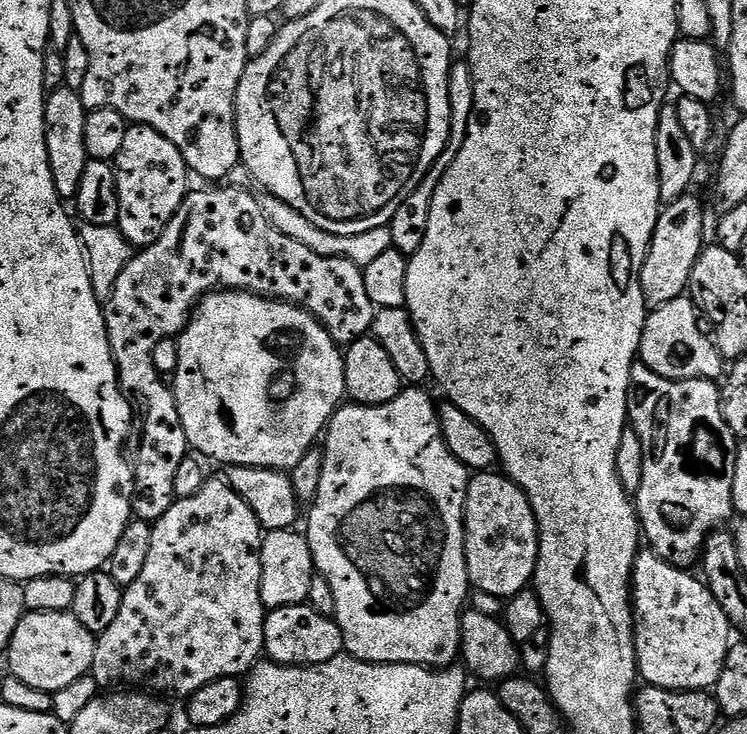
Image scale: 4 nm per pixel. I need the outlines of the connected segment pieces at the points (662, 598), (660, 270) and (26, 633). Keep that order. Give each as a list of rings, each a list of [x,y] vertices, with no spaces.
[[[641,550],[632,571],[636,666],[645,685],[675,692],[715,689],[730,647],[730,625],[703,579],[675,568],[651,550]]]
[[[689,194],[678,198],[678,202],[663,205],[652,235],[652,245],[648,247],[648,257],[640,271],[645,305],[653,309],[685,295],[689,291],[691,271],[705,247],[704,208],[699,198]]]
[[[25,611],[6,653],[7,671],[22,678],[26,686],[34,686],[34,690],[54,693],[91,673],[95,649],[96,636],[71,612]]]

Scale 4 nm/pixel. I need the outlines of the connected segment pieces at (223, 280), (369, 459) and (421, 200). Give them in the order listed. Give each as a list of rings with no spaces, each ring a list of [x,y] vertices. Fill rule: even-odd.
[[[204,186],[201,192],[189,191],[182,206],[178,206],[178,214],[174,214],[166,230],[162,230],[162,238],[133,255],[126,270],[122,270],[110,298],[102,304],[120,388],[134,405],[138,424],[140,420],[140,445],[137,446],[136,453],[131,453],[130,456],[132,478],[136,481],[136,489],[132,495],[132,515],[137,520],[158,521],[176,503],[174,477],[178,465],[190,452],[186,430],[182,430],[182,418],[178,418],[176,398],[154,366],[152,351],[179,337],[188,324],[193,308],[209,292],[253,292],[256,296],[279,298],[287,300],[289,304],[297,304],[325,328],[335,344],[341,346],[353,344],[372,331],[377,309],[366,295],[364,269],[341,256],[319,256],[314,250],[310,250],[310,246],[302,246],[302,242],[286,238],[278,230],[274,230],[274,226],[266,222],[266,214],[262,214],[255,195],[251,191],[248,193],[246,189],[244,186]]]
[[[408,386],[400,391],[390,402],[385,404],[358,404],[355,402],[345,403],[336,409],[332,419],[328,421],[328,427],[322,437],[322,451],[324,453],[324,461],[322,462],[321,482],[318,485],[316,499],[310,504],[308,512],[308,529],[306,535],[308,545],[312,551],[312,562],[315,571],[326,578],[326,582],[330,582],[330,590],[334,590],[334,606],[336,607],[335,621],[342,630],[344,635],[344,652],[352,656],[355,660],[365,660],[367,664],[420,664],[423,668],[441,669],[455,665],[460,656],[460,618],[466,611],[466,601],[470,596],[470,585],[468,583],[468,571],[466,570],[466,554],[464,553],[464,503],[466,502],[466,494],[468,493],[468,481],[470,479],[469,469],[465,468],[462,462],[458,462],[454,458],[454,454],[450,454],[450,450],[444,441],[444,435],[440,429],[440,413],[438,411],[437,401],[432,401],[430,397],[424,393],[425,389],[420,386]]]
[[[453,63],[448,73],[448,97],[450,98],[452,125],[448,131],[446,146],[440,157],[430,166],[430,170],[426,170],[422,182],[418,182],[418,186],[410,194],[410,198],[406,198],[406,202],[402,202],[402,206],[398,206],[394,218],[387,227],[390,230],[393,248],[397,248],[403,256],[409,258],[419,250],[422,242],[426,242],[426,230],[430,222],[430,206],[434,198],[434,190],[438,190],[438,182],[442,182],[446,170],[450,170],[450,166],[454,166],[454,158],[458,158],[458,150],[462,150],[462,142],[466,142],[468,124],[472,121],[472,111],[474,110],[474,82],[472,81],[472,69],[467,63]]]

